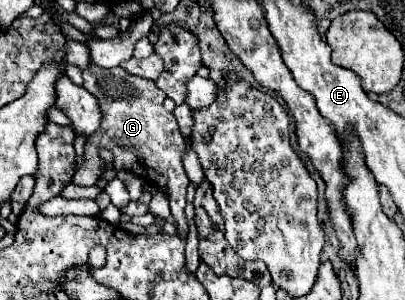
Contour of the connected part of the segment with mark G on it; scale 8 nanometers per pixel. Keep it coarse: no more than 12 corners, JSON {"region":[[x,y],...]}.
{"region":[[95,64],[83,88],[101,110],[73,184],[97,146],[169,196],[186,237],[187,148],[153,80]]}

